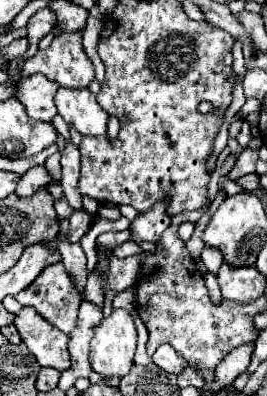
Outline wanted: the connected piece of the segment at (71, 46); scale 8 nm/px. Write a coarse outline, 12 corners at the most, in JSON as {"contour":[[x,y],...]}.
{"contour":[[83,31],[57,33],[25,61],[21,81],[43,73],[61,87],[87,89],[95,67]]}

